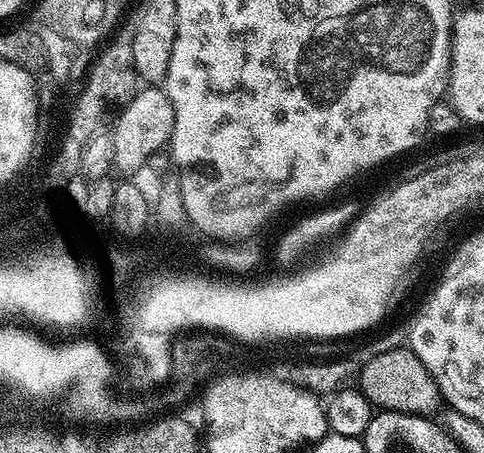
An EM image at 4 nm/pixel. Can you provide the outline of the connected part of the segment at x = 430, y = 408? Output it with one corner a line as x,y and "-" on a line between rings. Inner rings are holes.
401,346
384,350
370,360
368,358
361,368
358,389
364,393
366,400
372,402
377,411
393,410
399,414
435,415
435,410
442,406
438,384
430,377
426,364
418,360
416,353

